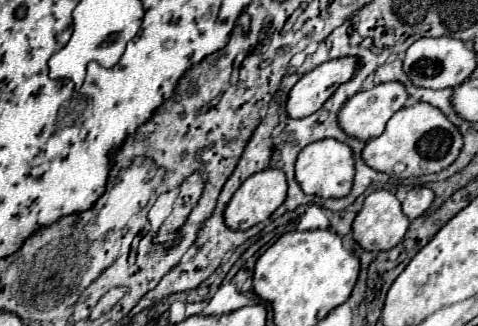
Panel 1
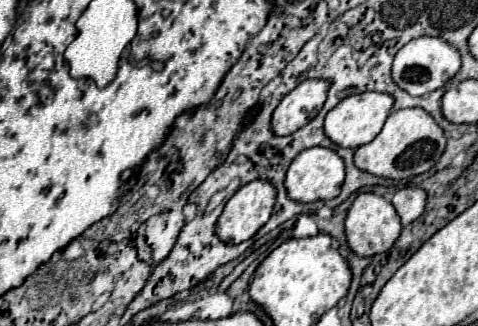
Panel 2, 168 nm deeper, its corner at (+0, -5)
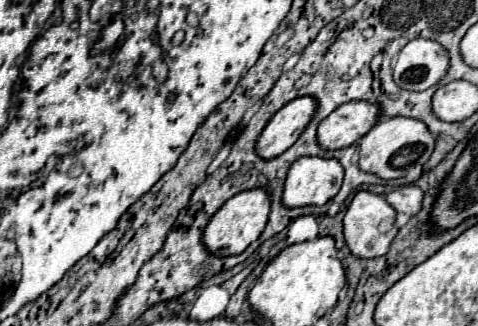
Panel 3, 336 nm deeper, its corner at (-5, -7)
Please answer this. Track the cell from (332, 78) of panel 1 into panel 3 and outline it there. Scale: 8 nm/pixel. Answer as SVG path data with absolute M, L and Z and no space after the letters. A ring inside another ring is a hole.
M299 96L287 102L265 126L257 140L257 154L261 158L275 158L291 148L315 116L317 100L313 96Z

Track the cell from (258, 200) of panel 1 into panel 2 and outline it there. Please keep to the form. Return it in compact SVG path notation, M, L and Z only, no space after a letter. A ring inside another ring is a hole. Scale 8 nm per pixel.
M252 180L226 202L216 222L216 236L226 244L246 242L268 222L272 210L274 186L266 180Z

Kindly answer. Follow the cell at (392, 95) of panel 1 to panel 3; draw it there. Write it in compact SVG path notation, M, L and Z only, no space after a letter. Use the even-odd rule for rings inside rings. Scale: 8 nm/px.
M351 100L333 110L317 130L319 146L337 150L357 144L381 118L381 104L367 100Z

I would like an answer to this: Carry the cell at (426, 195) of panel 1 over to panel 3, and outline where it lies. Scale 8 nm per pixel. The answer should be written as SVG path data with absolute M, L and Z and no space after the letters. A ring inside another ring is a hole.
M417 184L401 186L387 196L387 202L397 212L403 212L407 216L417 216L421 212L421 206L423 206L423 190Z

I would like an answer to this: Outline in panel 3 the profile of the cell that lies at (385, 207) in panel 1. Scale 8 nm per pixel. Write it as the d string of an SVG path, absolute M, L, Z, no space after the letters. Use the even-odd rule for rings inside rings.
M357 192L357 196L353 198L351 206L345 212L343 218L343 226L345 226L345 240L349 250L359 256L359 258L377 258L377 256L385 256L391 248L391 242L395 240L399 228L395 226L395 218L397 212L391 208L391 204L387 204L387 200L379 194L373 192Z

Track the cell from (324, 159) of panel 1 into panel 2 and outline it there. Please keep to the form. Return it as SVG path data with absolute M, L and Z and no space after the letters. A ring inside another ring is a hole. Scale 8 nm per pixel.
M316 146L316 148L308 148L308 150L300 152L292 160L292 164L290 164L288 172L286 172L284 186L286 186L286 192L288 192L290 200L316 202L316 200L336 198L342 182L344 182L344 162L342 162L342 158L334 150Z

